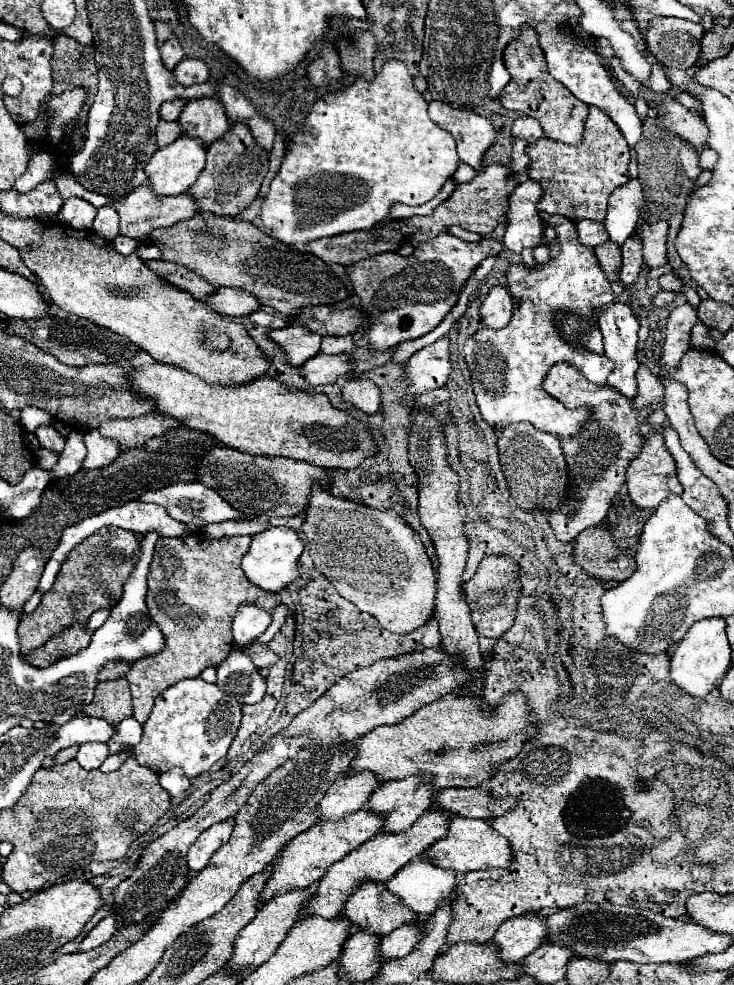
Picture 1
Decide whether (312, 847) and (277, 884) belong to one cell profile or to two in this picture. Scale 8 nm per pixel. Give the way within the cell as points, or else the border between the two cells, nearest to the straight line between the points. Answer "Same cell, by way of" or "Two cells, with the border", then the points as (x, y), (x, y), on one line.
Same cell, by way of (295, 863)

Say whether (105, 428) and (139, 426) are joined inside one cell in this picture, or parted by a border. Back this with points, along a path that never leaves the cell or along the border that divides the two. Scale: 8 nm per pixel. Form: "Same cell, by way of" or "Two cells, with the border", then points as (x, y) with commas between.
Same cell, by way of (122, 425)

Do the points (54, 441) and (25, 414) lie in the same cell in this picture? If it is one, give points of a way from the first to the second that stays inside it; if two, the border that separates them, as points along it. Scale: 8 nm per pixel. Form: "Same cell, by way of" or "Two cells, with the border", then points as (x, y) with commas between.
Two cells, with the border (33, 433), (36, 429), (38, 429), (38, 427), (41, 427), (42, 425), (53, 425)

